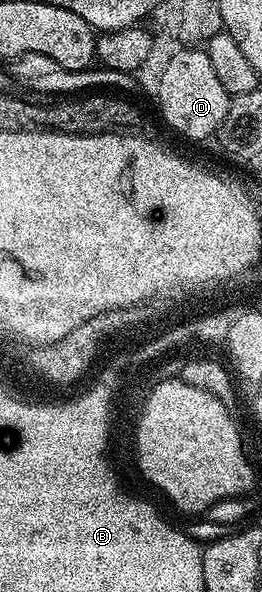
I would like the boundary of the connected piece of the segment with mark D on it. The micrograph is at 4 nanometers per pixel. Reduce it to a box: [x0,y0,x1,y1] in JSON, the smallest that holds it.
[159,46,232,140]

